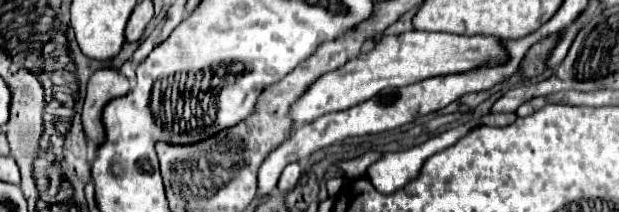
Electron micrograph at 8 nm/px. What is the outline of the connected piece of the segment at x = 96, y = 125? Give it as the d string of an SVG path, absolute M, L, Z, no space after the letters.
M98 70L88 82L88 92L84 100L84 112L82 112L82 124L86 138L94 142L94 146L102 146L106 140L104 122L102 122L102 110L106 102L126 96L130 92L128 80L118 70Z

